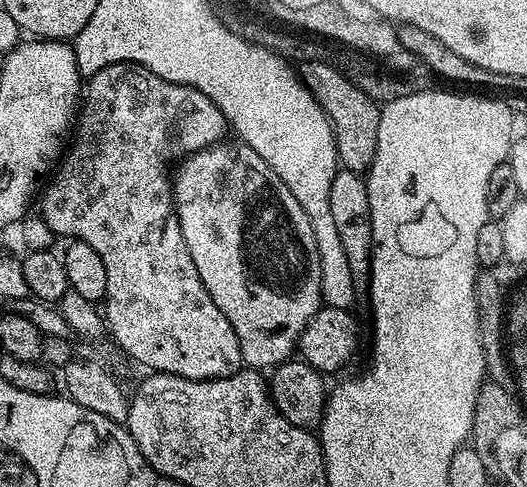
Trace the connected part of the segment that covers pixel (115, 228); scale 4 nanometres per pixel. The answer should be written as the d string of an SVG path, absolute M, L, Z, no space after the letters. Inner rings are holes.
M132 62L110 64L87 79L86 89L82 94L82 109L74 126L74 137L55 171L56 179L49 184L44 199L42 199L43 194L39 199L39 202L41 201L39 217L44 219L44 223L51 228L53 235L65 234L65 239L90 244L90 248L94 248L94 252L102 256L102 265L106 268L106 296L102 303L102 310L105 310L103 313L106 315L106 330L110 338L113 338L134 361L149 366L147 368L149 371L182 376L195 382L207 378L228 378L231 374L237 374L244 366L244 357L242 348L238 344L238 336L234 336L234 328L230 328L230 320L226 320L226 316L218 312L218 304L210 300L210 292L206 292L206 284L202 284L202 276L198 276L198 268L194 268L194 260L190 260L186 240L182 240L182 228L178 224L176 215L176 199L172 192L173 179L170 177L170 170L168 174L168 162L175 163L189 154L205 150L207 146L215 146L225 137L228 129L229 124L220 109L208 96L198 92L198 88L167 82L145 66L135 66Z

